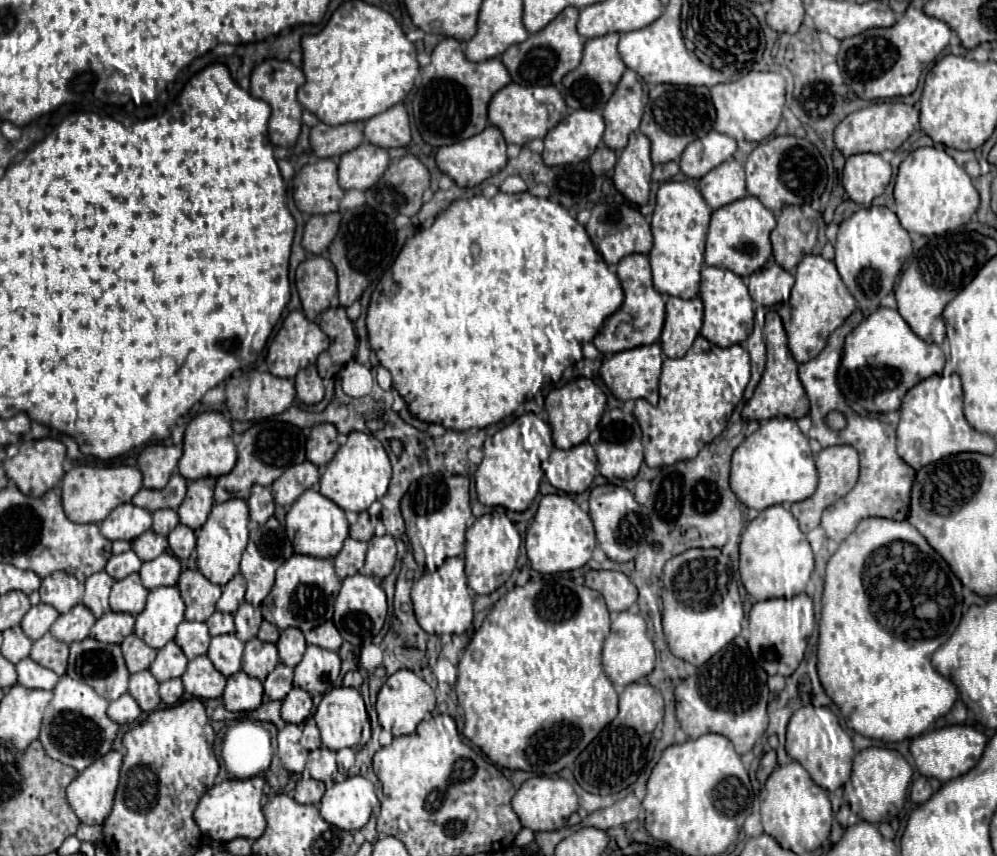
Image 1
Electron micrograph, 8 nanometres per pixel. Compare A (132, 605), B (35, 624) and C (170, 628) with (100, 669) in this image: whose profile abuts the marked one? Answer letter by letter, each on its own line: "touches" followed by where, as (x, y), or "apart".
A: apart
B: apart
C: apart

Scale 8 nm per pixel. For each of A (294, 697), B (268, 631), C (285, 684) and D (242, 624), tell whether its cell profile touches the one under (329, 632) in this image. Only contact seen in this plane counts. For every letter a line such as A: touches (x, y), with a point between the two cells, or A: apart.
A: apart
B: apart
C: apart
D: apart

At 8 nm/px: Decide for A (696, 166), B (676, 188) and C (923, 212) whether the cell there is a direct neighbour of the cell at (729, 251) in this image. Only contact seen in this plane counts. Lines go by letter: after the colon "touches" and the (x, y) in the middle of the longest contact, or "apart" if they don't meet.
A: apart
B: touches (705, 243)
C: apart

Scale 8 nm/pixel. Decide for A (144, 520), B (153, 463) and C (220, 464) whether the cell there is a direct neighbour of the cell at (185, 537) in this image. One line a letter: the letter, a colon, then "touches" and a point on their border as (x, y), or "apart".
A: apart
B: apart
C: apart

